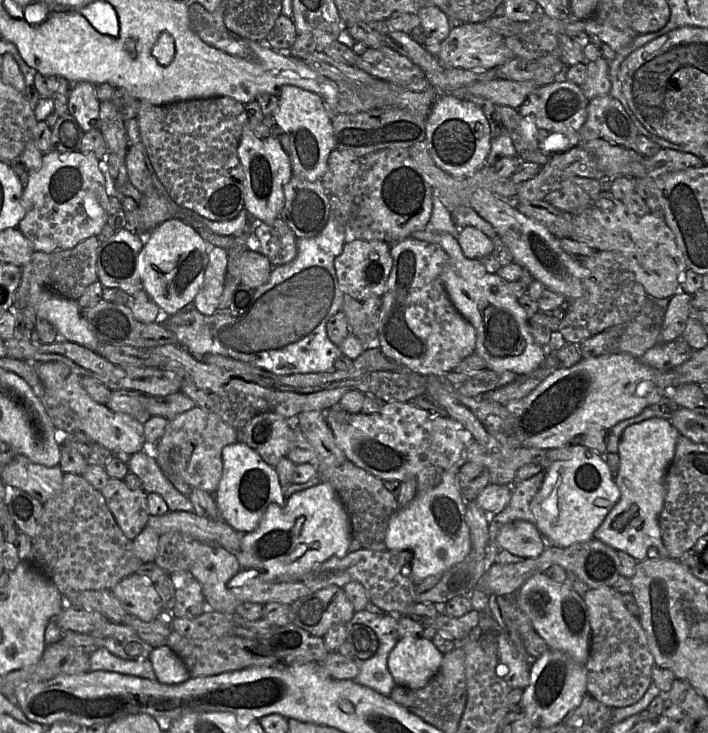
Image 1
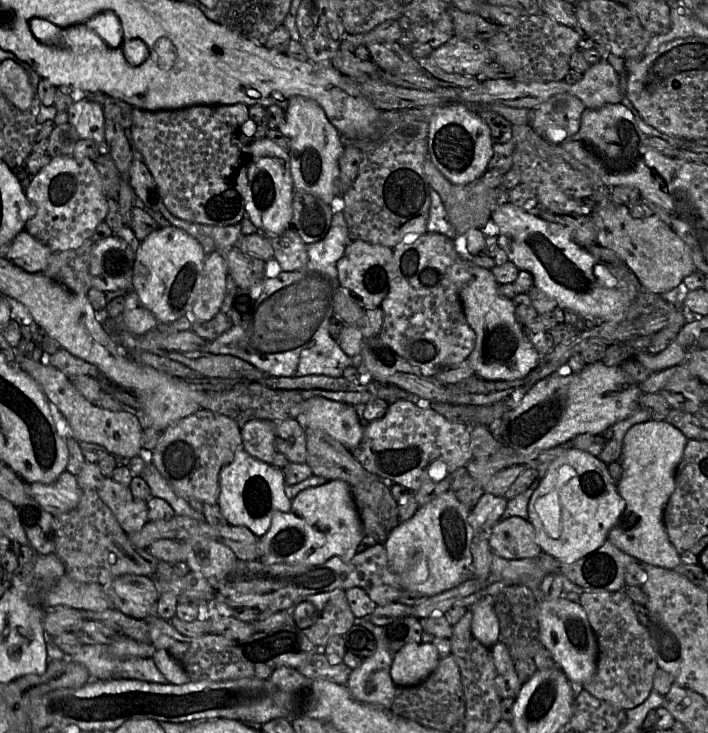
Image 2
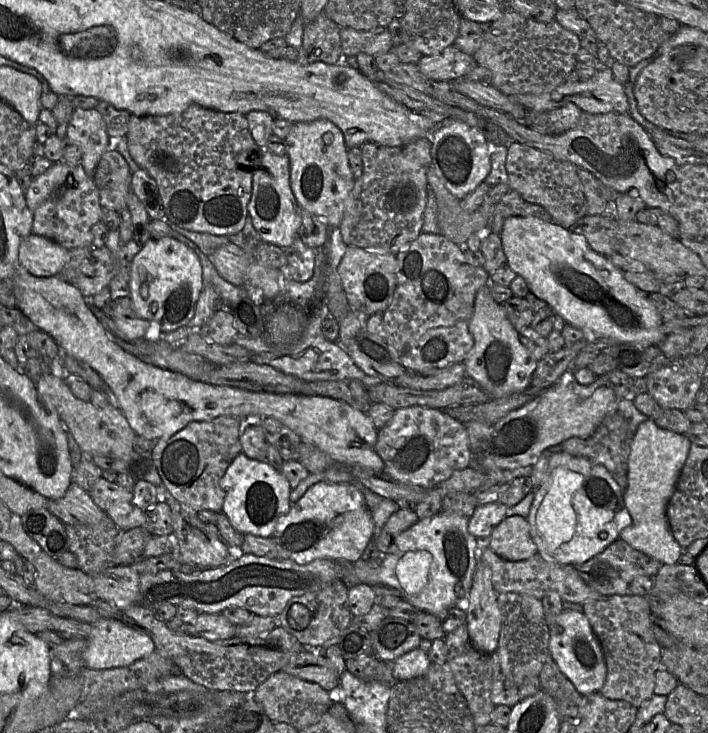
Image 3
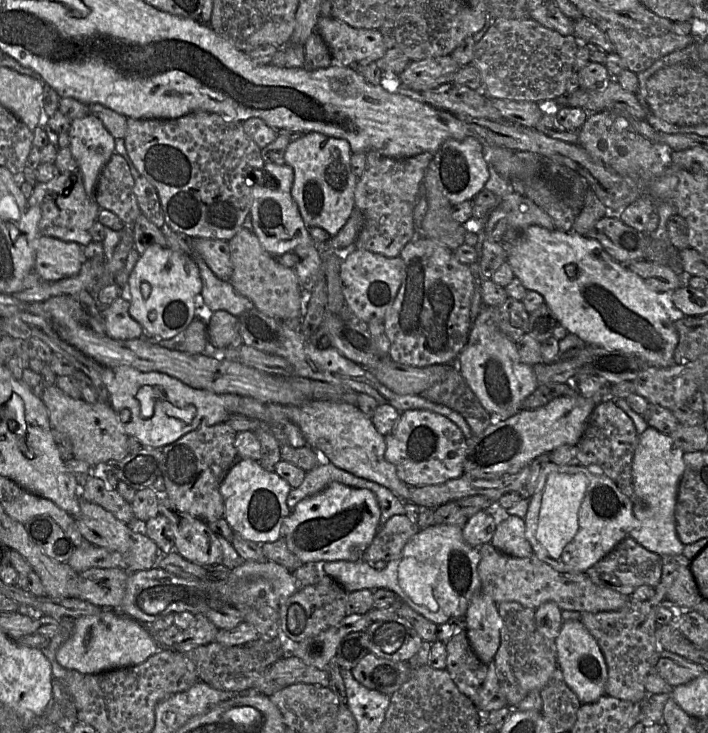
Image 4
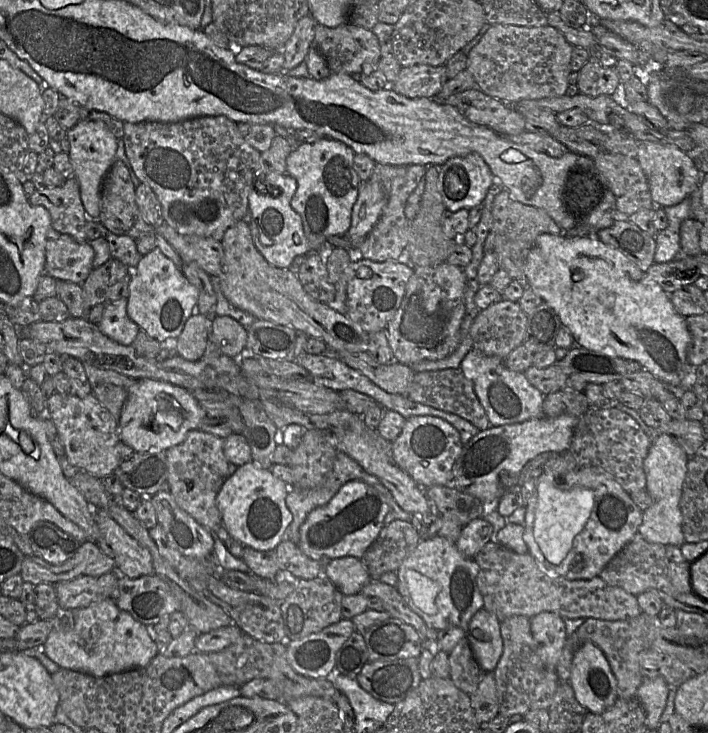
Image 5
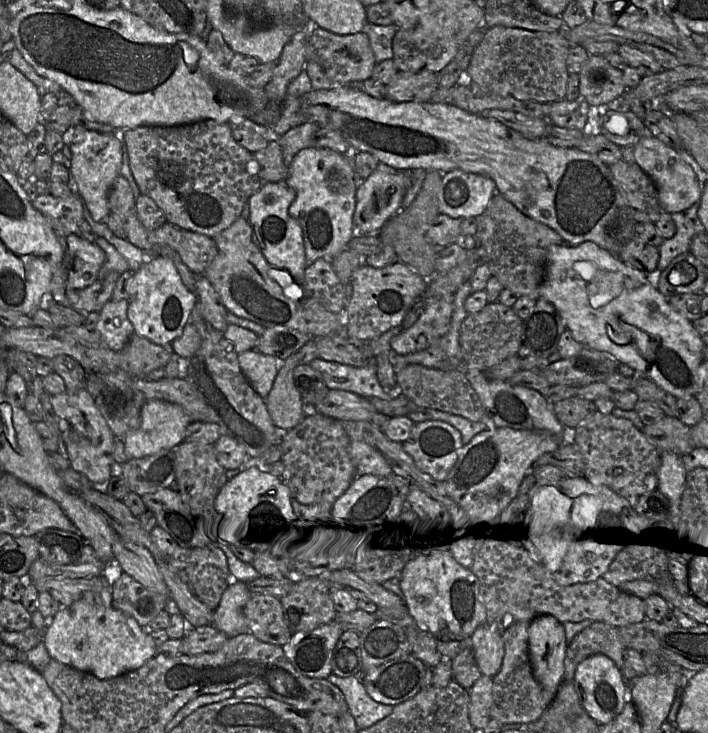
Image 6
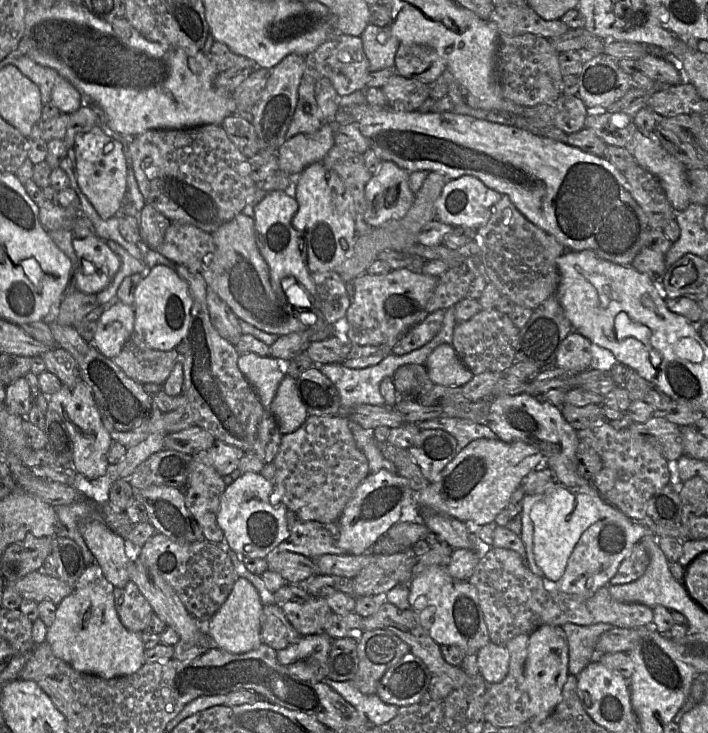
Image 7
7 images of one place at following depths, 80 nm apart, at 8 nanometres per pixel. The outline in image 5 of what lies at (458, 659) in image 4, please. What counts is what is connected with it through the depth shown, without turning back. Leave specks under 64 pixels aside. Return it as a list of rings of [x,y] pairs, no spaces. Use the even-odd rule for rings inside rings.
[[[467,636],[460,639],[448,657],[449,678],[457,688],[469,696],[472,695],[488,672],[485,672],[476,661]]]

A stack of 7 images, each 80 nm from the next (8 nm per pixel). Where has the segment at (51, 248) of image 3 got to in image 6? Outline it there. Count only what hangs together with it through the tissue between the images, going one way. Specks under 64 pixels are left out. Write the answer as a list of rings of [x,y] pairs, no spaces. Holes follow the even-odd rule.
[[[65,235],[68,256],[67,283],[76,289],[91,285],[105,262],[104,251],[80,235]]]

